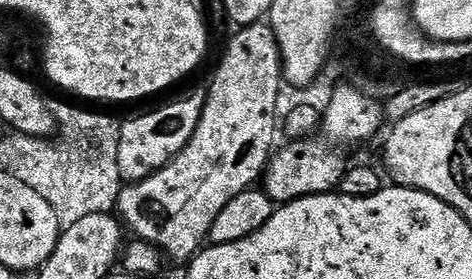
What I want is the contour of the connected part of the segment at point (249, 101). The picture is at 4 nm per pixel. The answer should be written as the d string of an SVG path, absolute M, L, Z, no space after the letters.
M267 23L245 25L234 32L219 61L211 89L206 90L203 114L185 148L153 175L143 181L124 184L119 190L117 213L122 224L130 232L132 229L138 240L153 243L170 260L172 257L175 261L187 263L200 252L201 246L211 236L213 219L221 215L221 207L262 178L276 148L277 91L284 80L278 40Z

